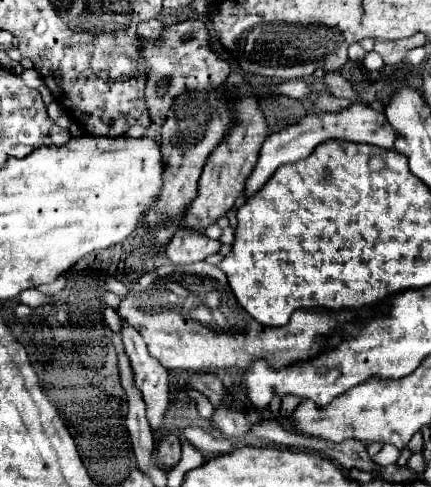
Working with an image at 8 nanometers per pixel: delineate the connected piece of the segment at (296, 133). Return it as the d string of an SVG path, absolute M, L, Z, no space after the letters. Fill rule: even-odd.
M351 104L339 112L317 112L317 114L307 114L303 116L297 124L271 134L265 142L263 142L263 154L259 156L251 176L245 182L245 190L243 194L247 198L251 198L253 194L257 194L261 190L261 186L273 176L273 172L281 166L281 164L289 164L289 162L297 162L307 158L319 144L327 142L327 140L347 140L347 142L365 142L365 144L373 144L379 148L393 148L395 142L395 130L389 126L389 122L385 120L385 116L369 106L363 104Z

